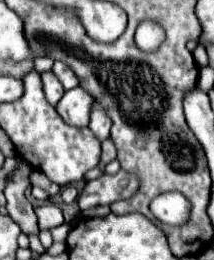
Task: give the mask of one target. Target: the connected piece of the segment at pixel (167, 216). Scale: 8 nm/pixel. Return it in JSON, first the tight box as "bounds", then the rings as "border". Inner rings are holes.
{"bounds":[151,192,189,226],"border":[[[165,192],[165,194],[157,196],[157,198],[151,202],[151,212],[153,212],[155,218],[159,218],[161,222],[179,226],[181,222],[187,220],[189,202],[187,202],[185,198],[181,198],[179,192]]]}

